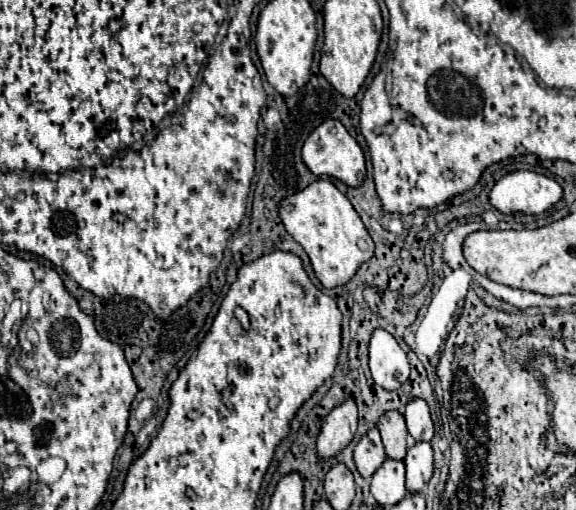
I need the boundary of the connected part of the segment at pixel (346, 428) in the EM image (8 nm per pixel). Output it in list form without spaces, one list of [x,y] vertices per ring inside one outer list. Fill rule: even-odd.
[[[348,395],[340,405],[336,405],[324,419],[322,431],[318,435],[318,457],[334,457],[340,453],[354,437],[358,423],[358,409],[352,395]]]

